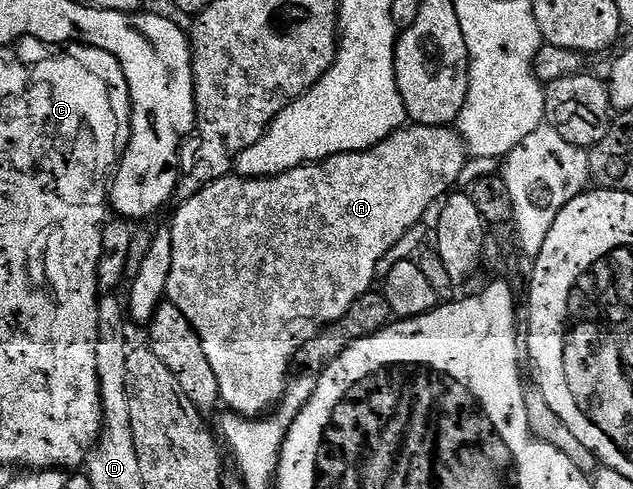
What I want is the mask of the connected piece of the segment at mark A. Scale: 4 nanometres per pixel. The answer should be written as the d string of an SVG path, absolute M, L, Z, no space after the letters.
M412 124L396 129L385 140L368 148L364 152L343 152L325 160L317 160L315 164L300 164L276 176L241 176L239 174L224 174L213 184L208 184L197 190L194 195L183 201L184 205L176 212L172 220L172 261L168 275L167 299L194 326L198 338L202 338L202 350L206 350L206 358L218 377L220 399L225 405L229 404L233 413L243 417L262 417L269 410L275 409L281 403L284 392L288 388L290 373L294 368L294 361L300 348L310 342L315 336L330 324L336 324L366 293L373 291L376 271L384 260L384 255L423 218L432 203L443 201L455 189L459 182L459 174L463 166L470 159L468 150L464 146L464 139L460 137L455 127L426 126Z

